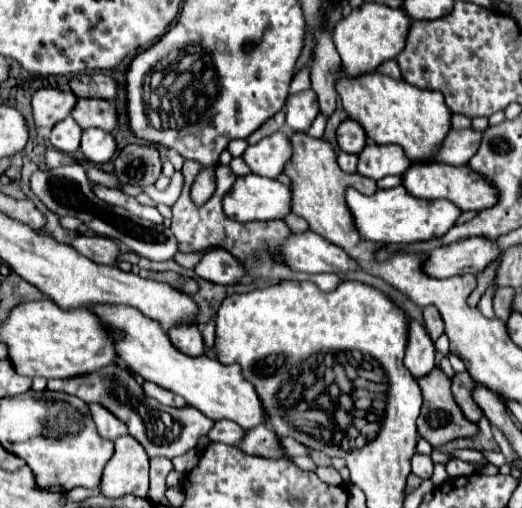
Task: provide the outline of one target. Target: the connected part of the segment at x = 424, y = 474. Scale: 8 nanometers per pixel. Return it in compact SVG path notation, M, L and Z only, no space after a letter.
M414 454L412 456L412 460L410 460L410 464L412 464L412 472L416 474L416 476L420 476L420 478L430 478L432 476L432 460L430 460L430 456L426 456L426 454Z

